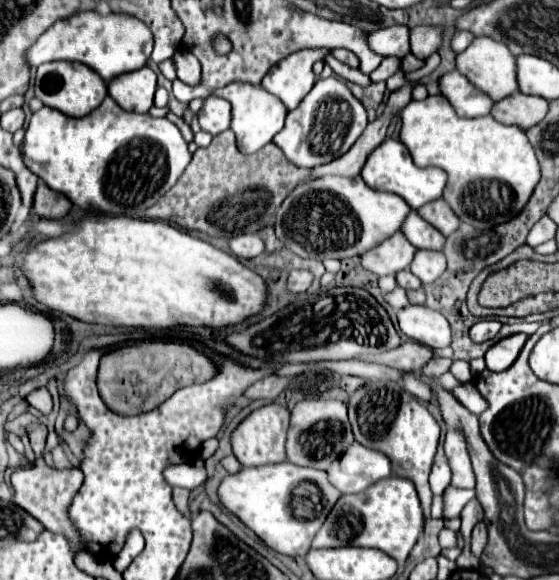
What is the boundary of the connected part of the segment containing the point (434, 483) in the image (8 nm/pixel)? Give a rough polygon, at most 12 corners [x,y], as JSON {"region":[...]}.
{"region":[[438,456],[430,474],[430,488],[442,494],[450,482],[450,466]]}

